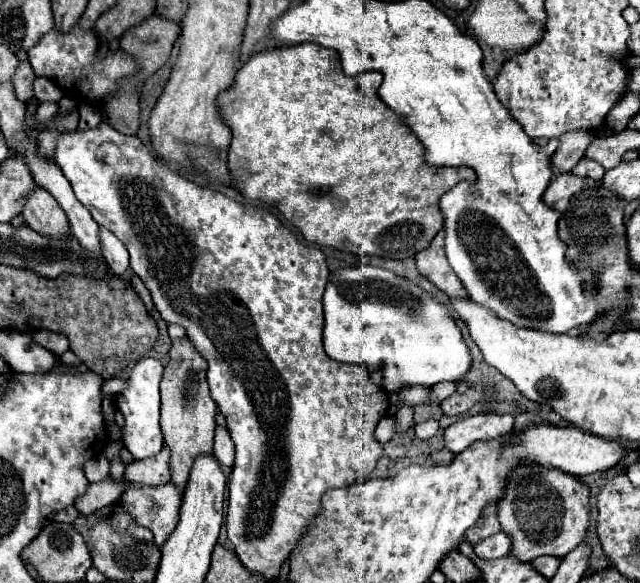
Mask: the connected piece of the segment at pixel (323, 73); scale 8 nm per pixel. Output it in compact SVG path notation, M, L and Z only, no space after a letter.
M301 43L301 45L289 45L289 47L275 47L275 49L265 49L253 55L247 63L243 63L237 73L235 73L235 83L223 91L223 95L217 97L217 111L223 123L231 129L231 145L229 145L229 157L227 165L233 175L233 187L251 201L261 201L265 205L273 205L279 209L279 213L293 223L307 241L313 241L317 245L325 247L335 247L341 251L349 251L355 255L377 255L377 257L387 257L387 259L407 259L425 249L431 239L443 229L443 215L439 211L439 199L443 193L447 193L453 185L459 181L475 181L475 173L469 167L431 167L423 159L423 145L419 139L407 129L407 125L401 121L399 115L395 115L383 101L377 97L377 89L381 83L383 75L379 71L365 71L357 77L347 77L343 75L341 61L337 51L325 49L317 43Z

